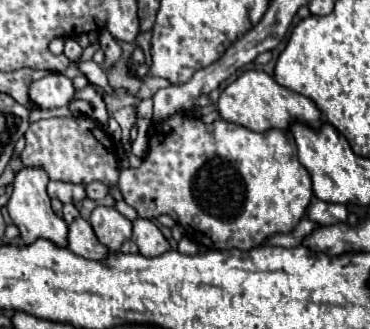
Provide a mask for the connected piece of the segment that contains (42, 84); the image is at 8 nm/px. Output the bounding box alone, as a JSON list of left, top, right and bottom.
[29,74,75,108]

